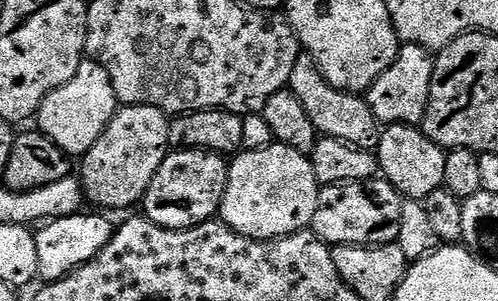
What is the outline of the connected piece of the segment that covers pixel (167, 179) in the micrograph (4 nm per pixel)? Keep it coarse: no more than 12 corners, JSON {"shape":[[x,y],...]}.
{"shape":[[173,149],[143,217],[189,230],[220,213],[223,154]]}

